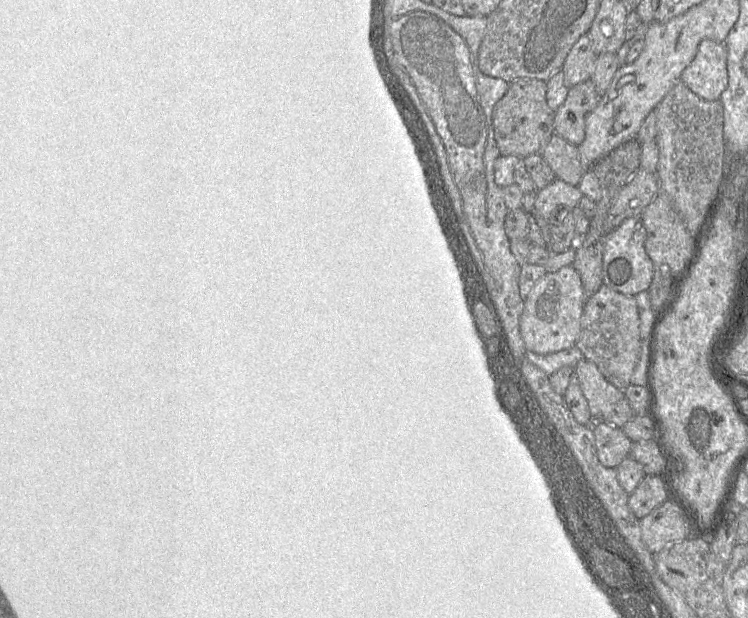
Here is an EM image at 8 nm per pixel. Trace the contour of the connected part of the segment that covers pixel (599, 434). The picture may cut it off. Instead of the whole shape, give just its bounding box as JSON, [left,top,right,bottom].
[593,421,633,468]

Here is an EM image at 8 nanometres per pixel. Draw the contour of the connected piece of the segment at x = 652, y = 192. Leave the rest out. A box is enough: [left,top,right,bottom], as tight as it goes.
[604,168,659,233]

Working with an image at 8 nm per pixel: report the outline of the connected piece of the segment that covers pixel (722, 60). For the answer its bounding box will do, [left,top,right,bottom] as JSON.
[680,40,728,100]

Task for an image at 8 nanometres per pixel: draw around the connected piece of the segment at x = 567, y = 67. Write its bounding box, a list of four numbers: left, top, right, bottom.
[562,34,597,88]

